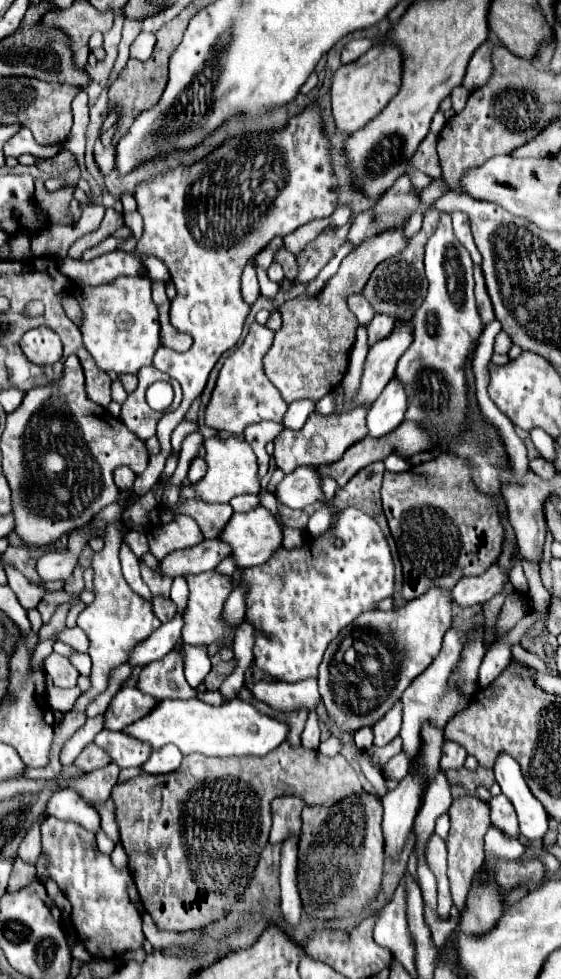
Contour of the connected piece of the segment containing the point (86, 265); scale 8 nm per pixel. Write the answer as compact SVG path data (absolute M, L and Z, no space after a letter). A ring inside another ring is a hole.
M108 252L100 258L94 260L72 260L72 258L62 258L60 268L66 276L70 276L78 286L98 286L98 284L108 284L118 276L138 276L138 270L142 266L142 260L132 254L124 252Z

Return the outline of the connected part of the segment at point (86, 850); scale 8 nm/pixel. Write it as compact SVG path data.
M48 816L42 822L42 852L50 858L50 878L72 904L72 922L78 938L94 958L118 958L126 950L142 946L140 912L128 898L132 878L128 872L122 874L116 870L110 856L98 852L94 832L88 832L80 824Z

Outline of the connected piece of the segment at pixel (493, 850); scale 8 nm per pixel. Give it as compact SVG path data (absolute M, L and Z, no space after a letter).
M490 828L488 834L486 834L486 846L484 846L484 850L488 850L486 852L488 856L498 856L498 858L508 858L508 860L520 860L525 847L518 840L502 834L500 830Z

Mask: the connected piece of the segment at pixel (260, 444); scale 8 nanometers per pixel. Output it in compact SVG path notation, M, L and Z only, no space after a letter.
M260 422L260 424L252 424L244 430L244 438L256 454L258 478L260 479L266 475L269 469L270 456L266 454L266 444L270 440L274 440L282 430L284 430L284 424L278 424L278 422Z

